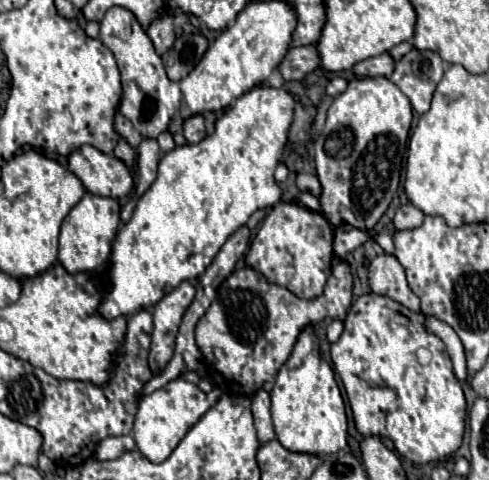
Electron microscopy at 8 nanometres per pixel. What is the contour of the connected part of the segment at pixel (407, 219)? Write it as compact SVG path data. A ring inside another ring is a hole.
M412 203L402 205L400 209L396 209L394 227L398 231L402 231L402 229L416 229L418 225L422 225L422 221L424 221L424 213L418 207L414 207Z

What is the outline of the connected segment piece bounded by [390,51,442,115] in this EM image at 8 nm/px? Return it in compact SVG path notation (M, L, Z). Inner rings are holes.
M412 51L400 59L400 63L396 65L396 73L390 77L402 89L402 93L410 99L410 103L418 115L422 115L430 109L430 101L432 101L434 89L438 85L438 83L434 83L432 77L442 73L440 57L438 57L438 63L434 63L434 71L430 77L426 77L420 71L422 61L424 61L424 55L420 51Z

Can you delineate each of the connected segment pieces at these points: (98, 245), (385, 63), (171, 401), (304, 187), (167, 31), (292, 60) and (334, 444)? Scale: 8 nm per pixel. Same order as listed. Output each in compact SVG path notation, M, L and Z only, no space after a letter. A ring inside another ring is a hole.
M86 193L82 201L66 215L60 229L60 251L58 261L68 273L80 273L100 267L110 257L112 239L116 237L120 225L120 205L116 199L106 199L100 195Z
M382 53L378 57L370 57L370 59L360 61L358 65L354 65L352 73L356 77L376 77L376 75L390 77L390 73L394 73L394 65L396 65L396 61L392 59L392 55Z
M178 377L162 389L142 397L136 419L134 419L134 441L140 453L152 463L162 463L186 435L186 431L198 423L198 419L210 409L208 397L194 383Z
M296 175L296 187L300 191L312 191L314 195L320 195L320 183L314 175Z
M168 13L162 19L152 21L148 29L148 37L154 43L154 49L158 55L164 55L174 45L174 29L172 29L172 13Z
M314 45L292 47L292 49L288 49L284 61L280 63L280 73L286 81L302 79L310 71L314 71L318 65L320 65L320 59L318 59L318 53L316 53Z
M314 329L300 333L290 359L278 371L276 385L270 393L272 399L272 421L276 429L276 439L294 453L308 455L332 455L346 447L348 437L348 419L346 405L340 393L340 387L334 379L332 367L322 359L316 345Z

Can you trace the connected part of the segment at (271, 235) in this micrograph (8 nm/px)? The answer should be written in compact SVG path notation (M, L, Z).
M278 201L256 233L246 255L246 263L252 269L260 271L270 283L290 289L296 297L314 299L322 293L330 275L334 255L332 239L334 227L320 213L308 211L296 203Z

